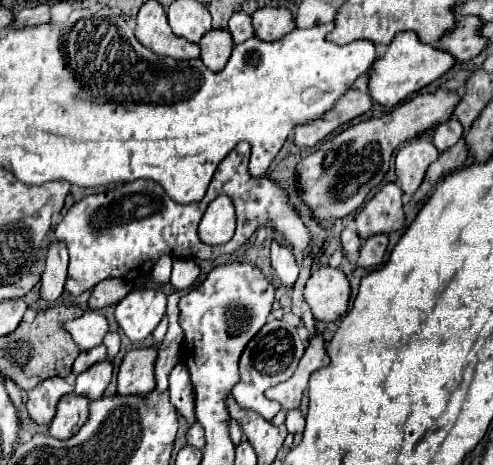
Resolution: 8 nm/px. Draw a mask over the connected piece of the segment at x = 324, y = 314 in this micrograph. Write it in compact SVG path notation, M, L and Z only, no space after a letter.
M326 265L312 273L306 283L304 297L314 313L314 319L334 321L348 309L350 283L340 269L332 269Z

